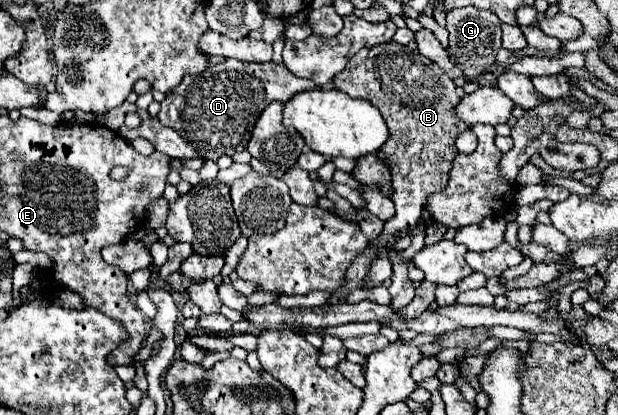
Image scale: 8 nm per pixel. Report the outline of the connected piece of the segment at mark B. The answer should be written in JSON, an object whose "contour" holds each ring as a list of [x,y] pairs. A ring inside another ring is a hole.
{"contour":[[[390,41],[362,49],[332,81],[338,91],[370,101],[382,113],[390,129],[390,139],[382,145],[382,151],[388,157],[388,165],[392,171],[392,201],[396,205],[396,215],[384,223],[382,235],[354,259],[354,263],[346,271],[344,283],[336,291],[332,291],[330,299],[324,305],[346,303],[348,291],[360,289],[364,285],[364,279],[370,273],[370,265],[378,257],[376,253],[392,243],[392,237],[398,231],[410,229],[420,221],[428,197],[446,189],[452,163],[458,155],[458,149],[454,145],[456,137],[470,129],[460,117],[456,117],[456,105],[460,103],[460,97],[456,93],[452,75],[448,71],[442,71],[434,61],[426,59],[416,49],[418,47],[414,41],[408,45]]]}

